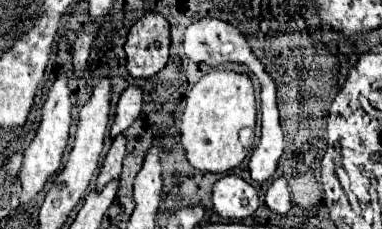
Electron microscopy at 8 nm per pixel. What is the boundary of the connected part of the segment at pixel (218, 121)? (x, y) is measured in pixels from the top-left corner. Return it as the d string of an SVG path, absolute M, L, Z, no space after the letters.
M211 69L209 73L205 73L187 95L187 105L179 125L181 145L187 151L189 163L199 171L213 173L227 173L239 167L255 149L255 115L255 89L247 73L235 73L229 69Z

